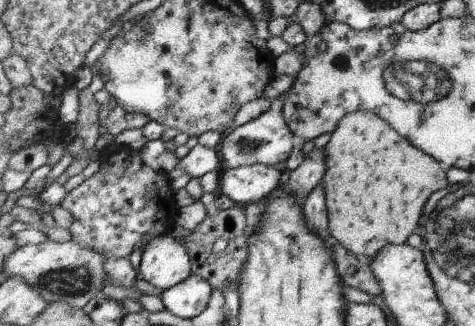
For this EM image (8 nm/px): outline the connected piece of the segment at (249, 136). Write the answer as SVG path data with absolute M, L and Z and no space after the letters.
M283 97L271 101L270 109L248 123L235 127L233 131L224 137L218 147L218 154L222 161L221 169L239 168L244 165L264 164L267 166L283 167L290 157L294 145L292 145L293 131L285 122L283 115Z

